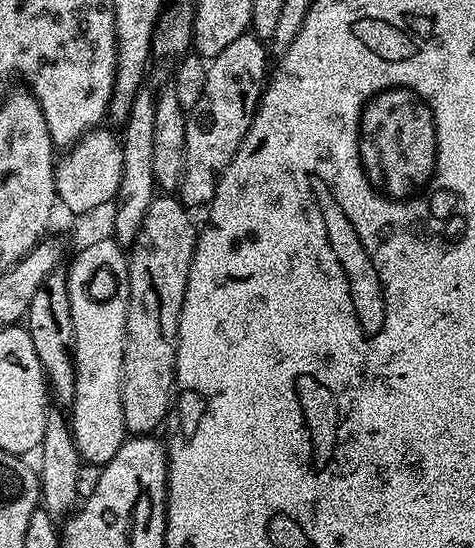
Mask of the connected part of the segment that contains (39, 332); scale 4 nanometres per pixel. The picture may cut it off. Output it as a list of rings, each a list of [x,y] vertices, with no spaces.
[[[58,267],[35,291],[35,299],[31,299],[29,312],[23,318],[23,324],[31,335],[31,343],[35,343],[35,355],[39,355],[39,363],[45,372],[47,392],[54,402],[61,407],[72,406],[75,399],[75,327],[71,323],[71,299],[69,298],[69,279],[64,268]]]

